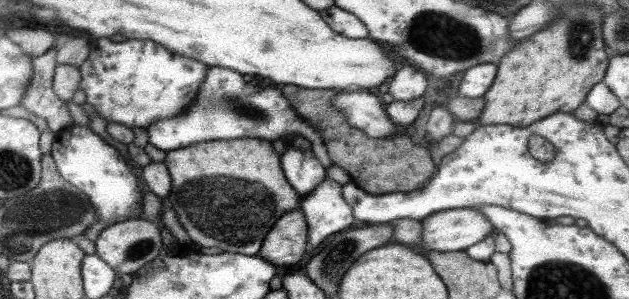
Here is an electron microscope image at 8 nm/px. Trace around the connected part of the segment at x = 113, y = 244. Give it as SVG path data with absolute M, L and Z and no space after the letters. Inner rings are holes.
M118 222L108 225L101 229L98 237L94 241L95 255L103 260L111 270L116 273L129 273L134 274L136 271L141 270L143 266L151 263L164 246L161 243L160 230L153 224L143 222Z

